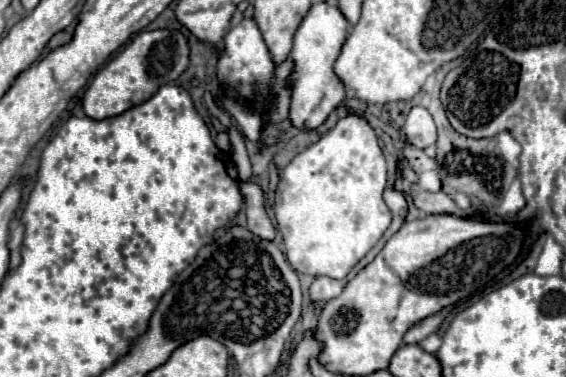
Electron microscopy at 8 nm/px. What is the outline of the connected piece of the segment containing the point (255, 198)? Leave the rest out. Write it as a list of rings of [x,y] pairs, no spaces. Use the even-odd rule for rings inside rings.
[[[242,182],[242,196],[246,202],[246,216],[248,216],[248,230],[264,240],[274,240],[276,230],[264,210],[264,194],[254,182]]]

